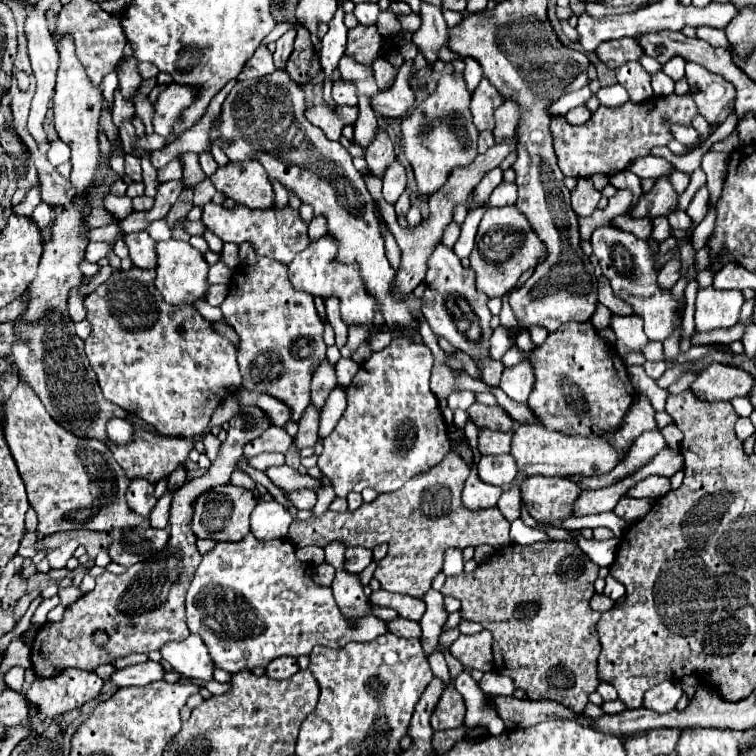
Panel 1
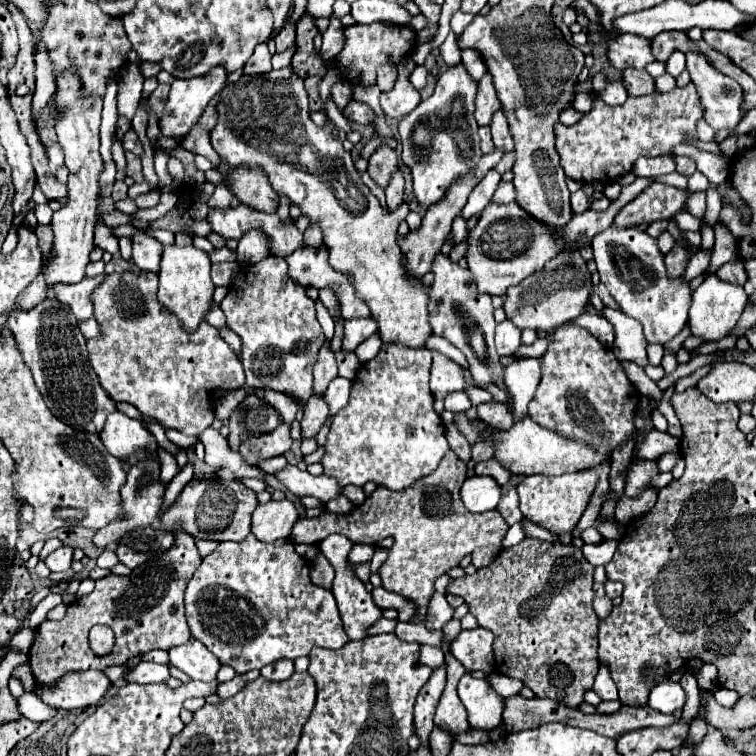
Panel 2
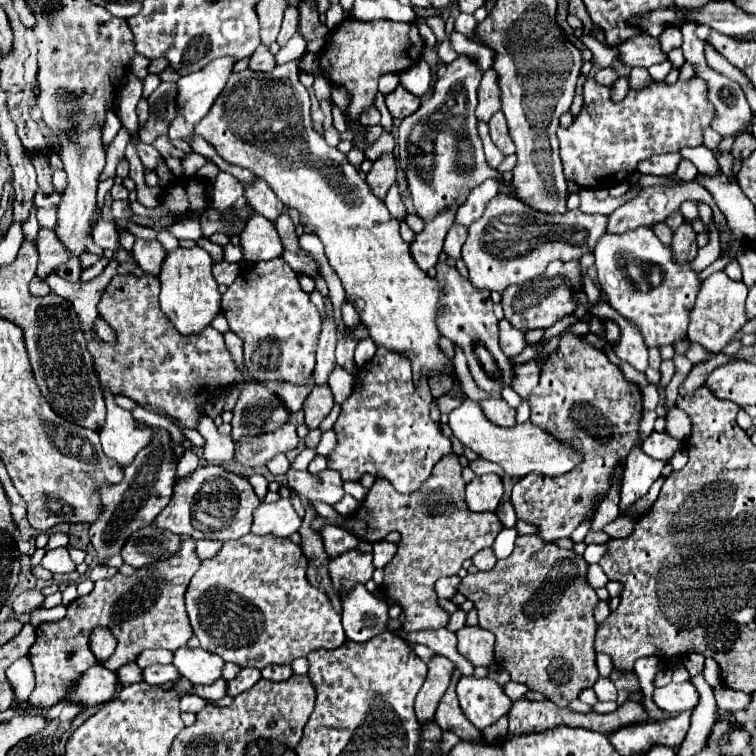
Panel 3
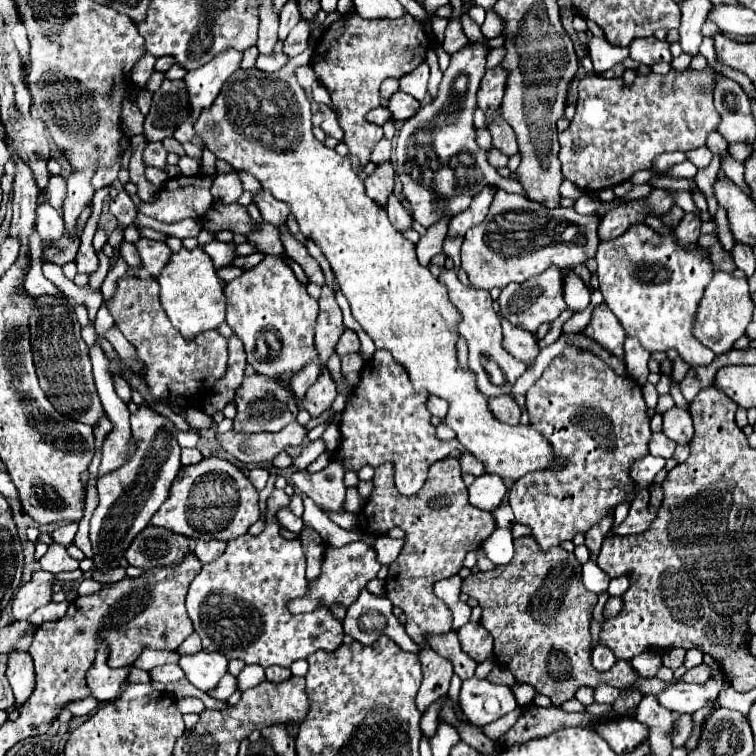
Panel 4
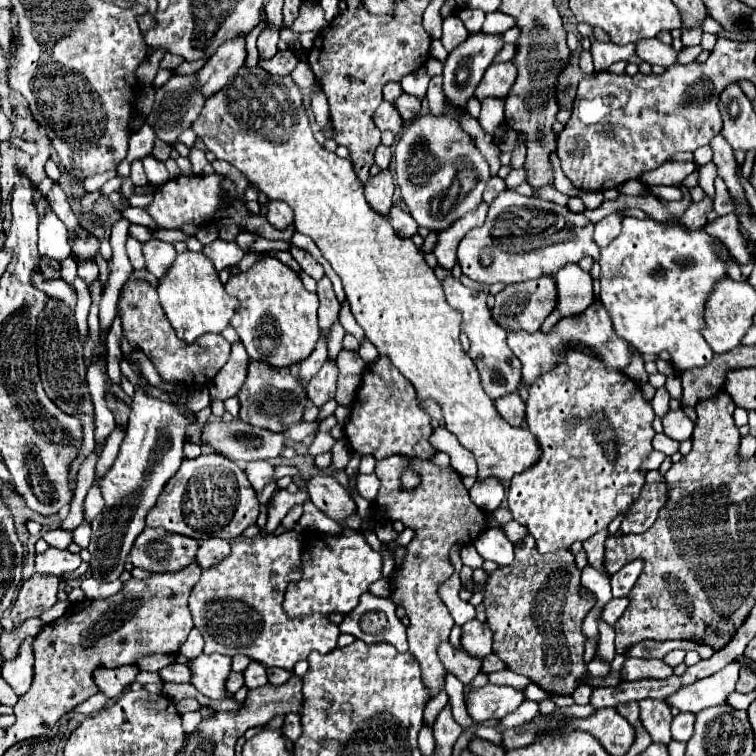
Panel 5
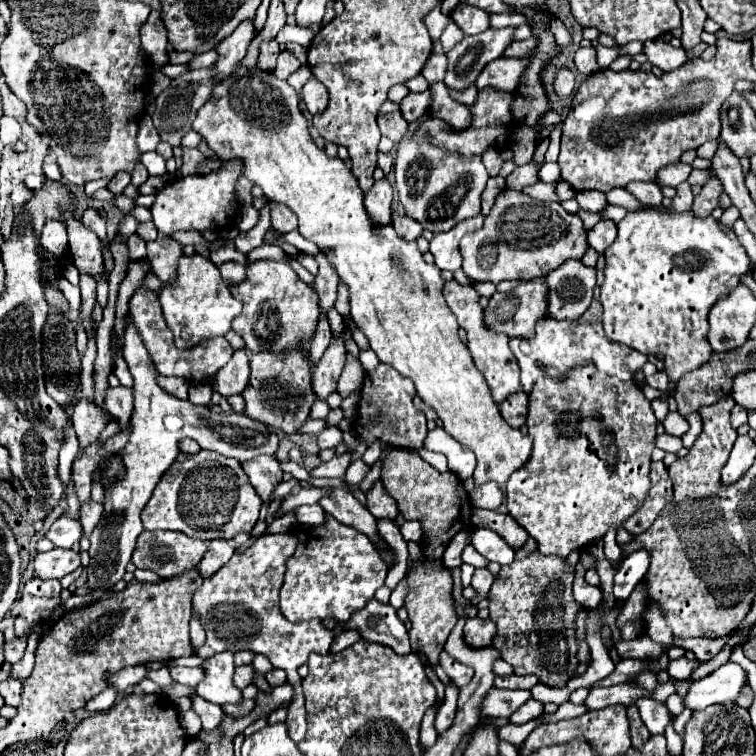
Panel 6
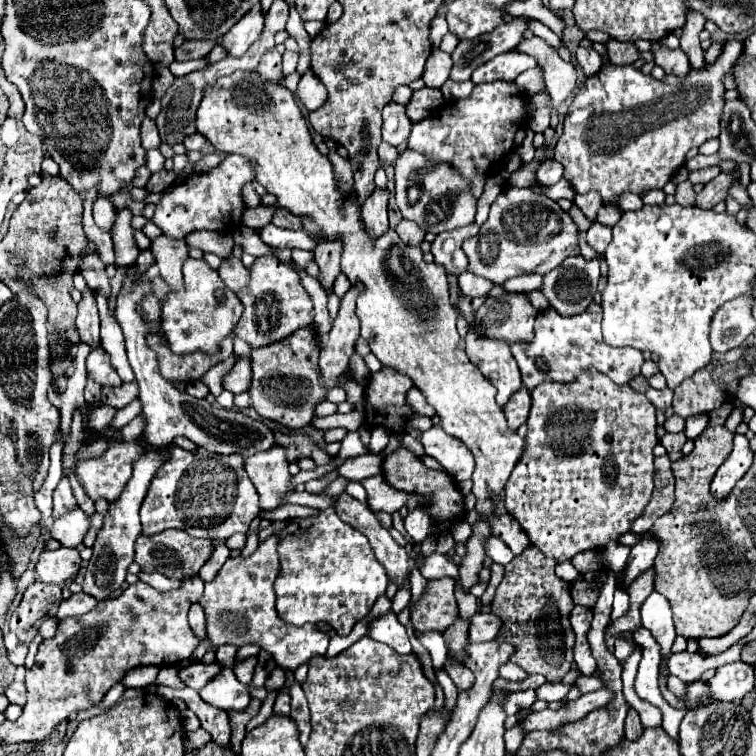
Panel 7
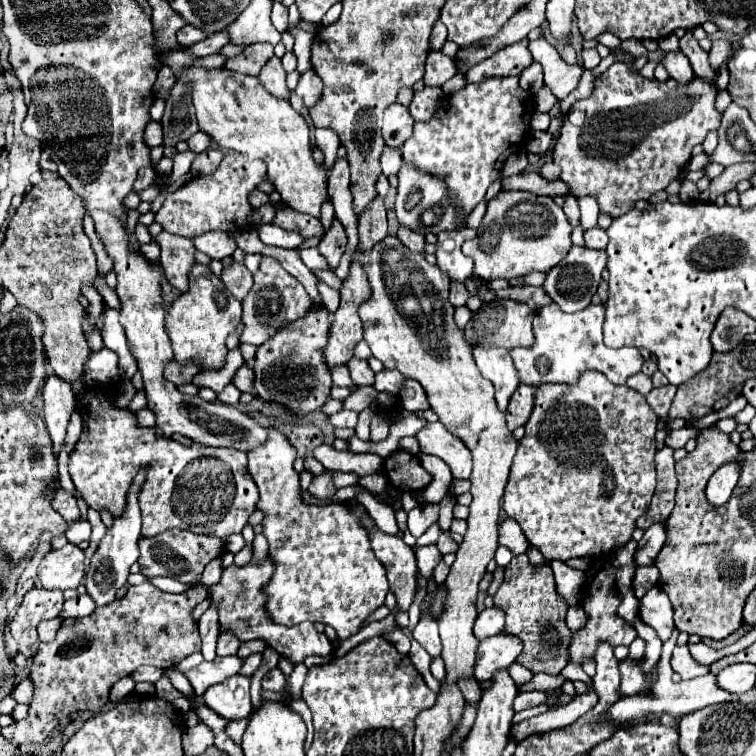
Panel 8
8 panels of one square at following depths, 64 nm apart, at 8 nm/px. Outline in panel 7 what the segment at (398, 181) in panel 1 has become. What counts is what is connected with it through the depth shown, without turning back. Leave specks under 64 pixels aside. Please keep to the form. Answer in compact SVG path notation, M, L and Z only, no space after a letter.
M400 220L396 224L396 232L398 236L402 238L404 244L410 244L410 246L420 246L420 242L424 240L424 232L422 228L418 228L418 224L414 224L412 220Z

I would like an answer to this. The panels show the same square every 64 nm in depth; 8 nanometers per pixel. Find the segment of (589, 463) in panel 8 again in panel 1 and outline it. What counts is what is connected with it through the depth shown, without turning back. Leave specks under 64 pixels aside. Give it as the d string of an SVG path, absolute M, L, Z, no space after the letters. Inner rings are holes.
M568 322L558 328L558 332L548 334L544 344L536 346L530 354L530 364L534 368L534 390L528 398L528 406L532 408L534 416L540 420L542 426L566 434L594 434L602 436L608 430L616 430L628 408L634 402L634 388L626 374L626 364L618 356L616 348L612 344L606 344L592 324L580 324L580 322ZM530 476L520 486L530 516L536 522L552 522L572 516L572 504L582 492L574 482L564 478Z

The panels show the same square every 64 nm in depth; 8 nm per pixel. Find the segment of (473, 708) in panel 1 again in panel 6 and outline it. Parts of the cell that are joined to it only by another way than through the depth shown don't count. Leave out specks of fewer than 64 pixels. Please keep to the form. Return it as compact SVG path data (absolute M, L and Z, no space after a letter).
M490 688L490 692L482 698L480 718L508 718L530 698L528 690L506 690L506 688Z

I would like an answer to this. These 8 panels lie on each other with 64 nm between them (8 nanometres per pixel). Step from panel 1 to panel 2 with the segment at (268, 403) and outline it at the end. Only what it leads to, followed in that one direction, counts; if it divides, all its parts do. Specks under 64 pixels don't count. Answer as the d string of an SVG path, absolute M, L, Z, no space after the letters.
M262 390L262 400L266 400L266 404L270 404L272 408L276 408L276 412L282 416L282 422L290 424L298 412L298 404L294 398L282 394L282 392L274 392L274 390Z

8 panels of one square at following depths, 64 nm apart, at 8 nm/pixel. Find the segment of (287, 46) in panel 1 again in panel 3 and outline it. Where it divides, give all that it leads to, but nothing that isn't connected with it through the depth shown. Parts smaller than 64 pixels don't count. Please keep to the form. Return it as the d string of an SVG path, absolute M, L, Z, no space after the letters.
M290 6L290 8L286 8L284 22L282 22L282 28L280 28L280 34L278 34L276 42L280 46L284 46L290 40L290 36L296 32L296 28L298 28L298 10L294 6Z

